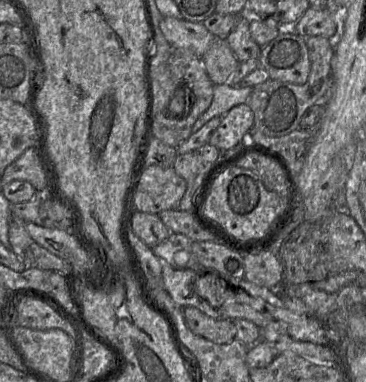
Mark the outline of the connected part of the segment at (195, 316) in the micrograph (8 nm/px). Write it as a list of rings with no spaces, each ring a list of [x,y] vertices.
[[[193,306],[183,307],[188,328],[196,335],[216,344],[227,344],[236,339],[237,328],[232,319],[213,319]]]

